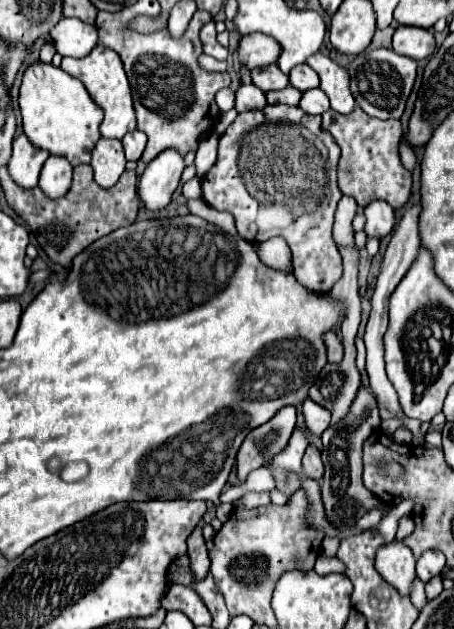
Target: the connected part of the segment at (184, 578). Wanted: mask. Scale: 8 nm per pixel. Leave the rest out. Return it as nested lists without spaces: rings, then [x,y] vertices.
[[[181,555],[171,563],[167,579],[169,579],[169,583],[179,583],[179,585],[191,585],[193,583],[193,573],[191,573],[187,555]]]

